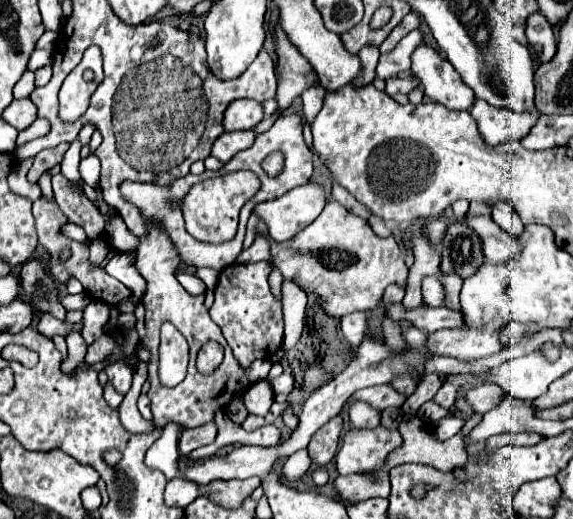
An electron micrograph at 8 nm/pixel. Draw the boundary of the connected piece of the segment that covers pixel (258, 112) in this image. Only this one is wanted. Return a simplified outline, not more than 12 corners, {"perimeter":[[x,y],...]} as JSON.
{"perimeter":[[237,99],[225,111],[225,131],[253,129],[263,105]]}

